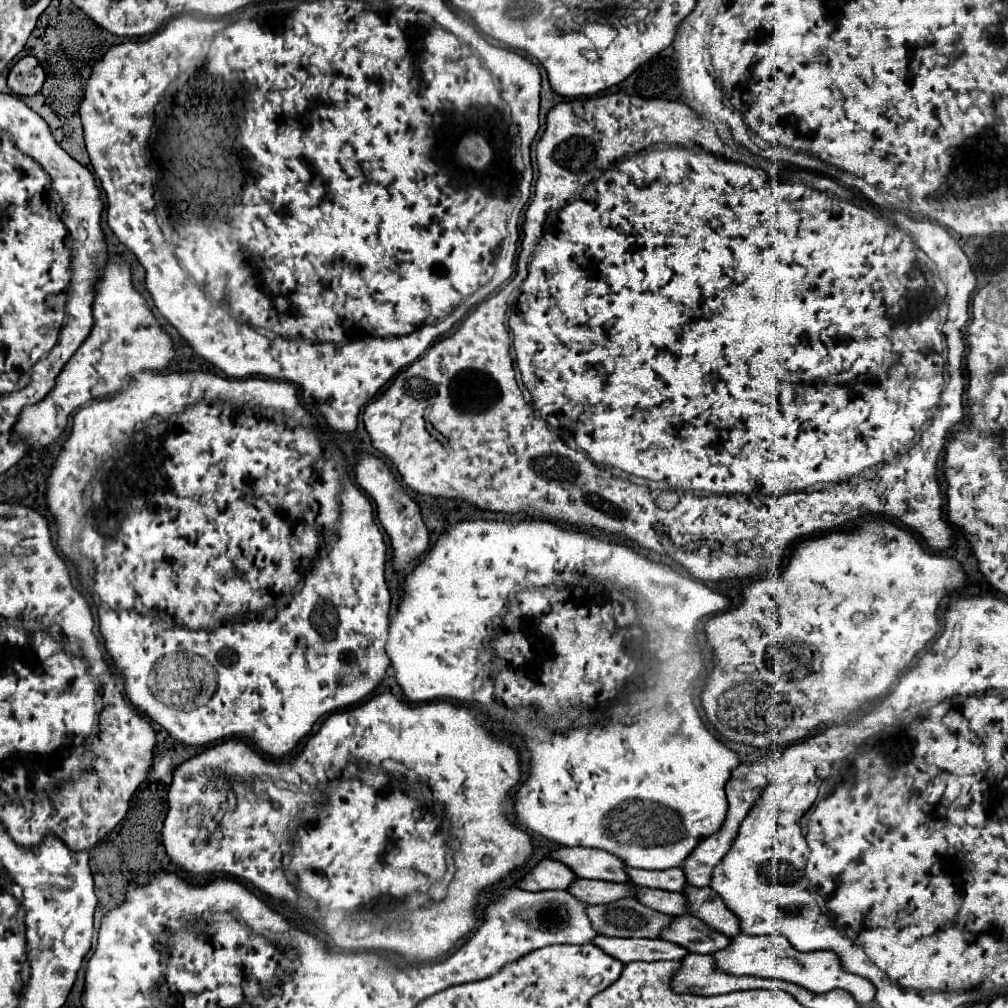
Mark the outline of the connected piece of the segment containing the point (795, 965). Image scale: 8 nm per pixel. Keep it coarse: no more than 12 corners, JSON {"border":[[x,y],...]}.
{"border":[[784,936],[732,938],[720,970],[786,978],[814,994],[842,988],[864,1006],[870,980],[832,950],[798,952]]}

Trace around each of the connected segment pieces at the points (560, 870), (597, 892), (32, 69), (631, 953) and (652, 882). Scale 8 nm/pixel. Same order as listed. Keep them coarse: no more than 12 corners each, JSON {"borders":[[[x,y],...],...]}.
{"borders":[[[542,860],[518,888],[566,890],[578,876],[558,860]],[[578,878],[572,894],[586,904],[636,898],[626,884]],[[20,58],[8,74],[10,90],[38,94],[46,72],[38,58]],[[598,936],[594,944],[624,964],[682,960],[662,938]],[[626,868],[630,882],[646,888],[684,892],[682,868]]]}

